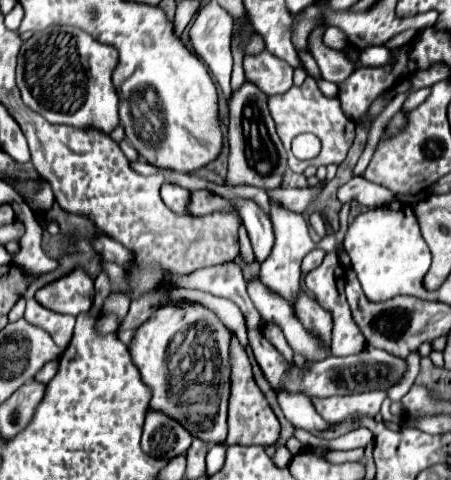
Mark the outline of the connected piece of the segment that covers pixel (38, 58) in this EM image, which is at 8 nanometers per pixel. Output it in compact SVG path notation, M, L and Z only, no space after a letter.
M49 26L41 32L35 32L27 42L23 42L17 64L17 88L21 90L23 102L53 124L67 124L83 130L93 128L103 134L111 134L119 126L119 96L111 82L115 66L117 50L113 46L97 42L93 36L75 26Z

